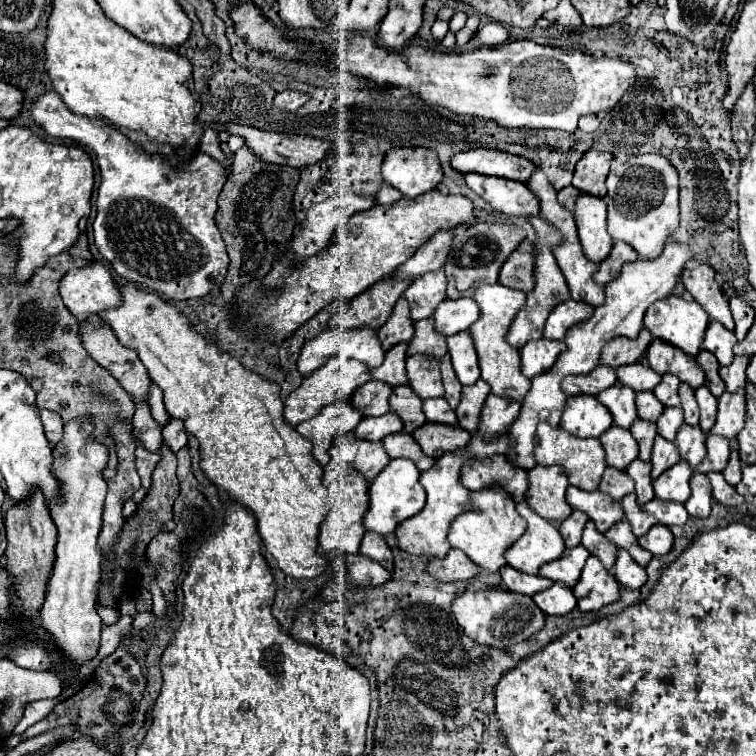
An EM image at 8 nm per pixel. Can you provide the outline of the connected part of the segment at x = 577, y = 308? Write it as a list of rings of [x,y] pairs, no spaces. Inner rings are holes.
[[[568,299],[564,303],[560,303],[558,307],[554,307],[554,311],[550,313],[546,327],[544,327],[544,337],[546,339],[556,339],[562,341],[566,335],[566,329],[588,319],[592,315],[594,307],[586,305],[584,301],[574,301]]]

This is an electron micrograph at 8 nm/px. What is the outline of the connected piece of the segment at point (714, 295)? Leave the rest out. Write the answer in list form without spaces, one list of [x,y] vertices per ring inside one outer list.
[[[702,263],[692,269],[684,269],[682,281],[686,291],[690,291],[694,301],[698,301],[706,309],[710,319],[720,321],[728,331],[734,331],[734,321],[732,321],[728,301],[724,299],[722,287],[716,283],[714,275],[716,271],[710,265]]]

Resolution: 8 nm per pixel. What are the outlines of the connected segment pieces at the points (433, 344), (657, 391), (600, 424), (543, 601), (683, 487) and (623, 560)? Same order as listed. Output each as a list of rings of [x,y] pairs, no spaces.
[[[422,319],[418,323],[414,323],[414,337],[408,343],[408,351],[406,355],[430,355],[430,357],[444,357],[448,353],[446,349],[446,337],[438,335],[434,331],[434,321],[432,319]]]
[[[666,373],[662,377],[662,381],[658,383],[658,387],[654,387],[654,395],[658,397],[658,401],[664,407],[676,407],[676,405],[680,405],[680,397],[676,393],[678,391],[678,385],[680,385],[680,381],[674,375]]]
[[[574,395],[560,425],[576,437],[600,437],[612,425],[612,415],[594,395]]]
[[[554,583],[550,589],[536,593],[532,599],[546,615],[566,615],[576,607],[572,589],[562,587],[560,583]]]
[[[678,461],[674,467],[664,471],[656,481],[654,481],[654,493],[662,501],[676,501],[676,503],[686,503],[690,497],[690,477],[694,471],[686,467],[686,463]]]
[[[622,549],[618,551],[618,559],[614,565],[614,577],[622,587],[628,589],[640,589],[646,583],[646,571],[638,567],[638,563],[634,563],[634,559],[630,559],[630,555]]]

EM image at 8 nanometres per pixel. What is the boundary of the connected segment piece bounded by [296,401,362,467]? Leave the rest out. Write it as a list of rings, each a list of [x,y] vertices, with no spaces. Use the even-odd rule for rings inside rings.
[[[338,401],[338,403],[332,403],[330,407],[324,407],[322,415],[306,423],[300,423],[296,431],[308,441],[312,441],[314,445],[312,455],[318,461],[318,465],[324,467],[328,463],[328,451],[334,439],[338,435],[354,431],[360,419],[362,419],[362,413],[354,411],[354,407],[350,407],[348,401]]]

